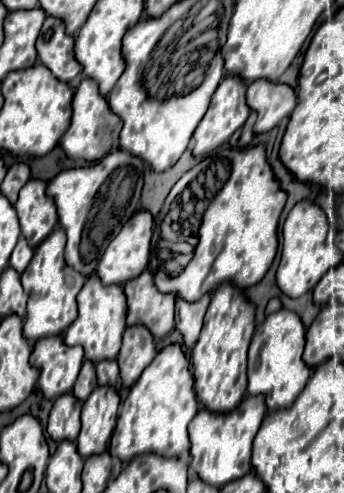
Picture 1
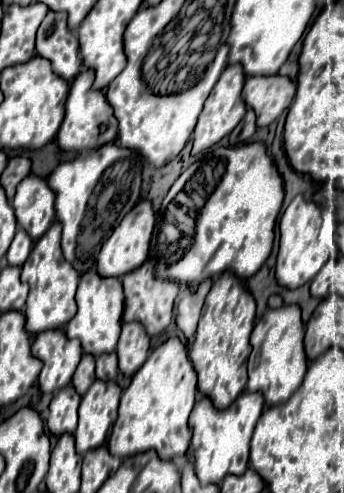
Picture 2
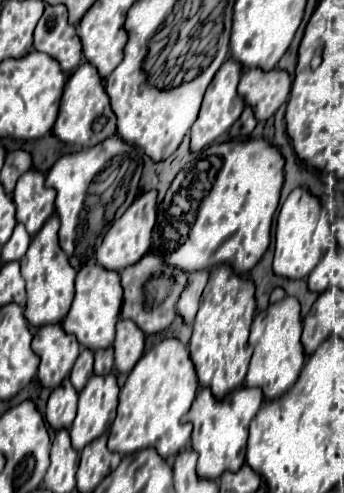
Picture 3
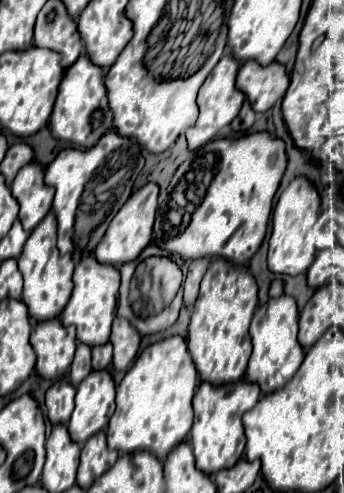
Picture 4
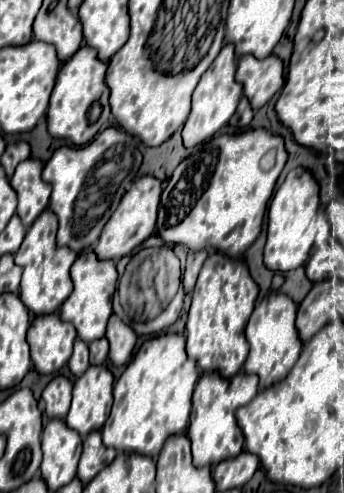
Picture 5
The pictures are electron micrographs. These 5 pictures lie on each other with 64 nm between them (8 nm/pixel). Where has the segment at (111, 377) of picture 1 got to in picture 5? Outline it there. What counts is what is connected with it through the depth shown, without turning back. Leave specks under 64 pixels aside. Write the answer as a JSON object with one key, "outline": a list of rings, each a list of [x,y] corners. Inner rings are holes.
{"outline":[[[94,340],[88,344],[90,346],[90,364],[106,364],[108,360],[108,340]]]}

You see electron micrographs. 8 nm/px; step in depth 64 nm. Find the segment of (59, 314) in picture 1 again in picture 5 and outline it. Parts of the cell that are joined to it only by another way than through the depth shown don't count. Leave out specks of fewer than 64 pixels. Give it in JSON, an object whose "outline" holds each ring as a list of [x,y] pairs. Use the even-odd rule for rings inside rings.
{"outline":[[[44,210],[40,218],[30,226],[24,244],[16,252],[16,264],[22,268],[22,284],[20,284],[20,298],[26,308],[34,316],[54,314],[60,310],[64,300],[72,294],[72,280],[70,280],[70,266],[76,260],[76,254],[70,248],[56,246],[56,228],[58,220],[52,210]]]}

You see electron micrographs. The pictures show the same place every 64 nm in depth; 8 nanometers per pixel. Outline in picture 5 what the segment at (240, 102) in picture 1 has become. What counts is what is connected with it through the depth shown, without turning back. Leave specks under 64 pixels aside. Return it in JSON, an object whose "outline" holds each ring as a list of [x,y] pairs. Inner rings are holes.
{"outline":[[[226,44],[220,50],[214,64],[204,72],[204,76],[200,78],[200,82],[194,90],[192,114],[190,114],[190,118],[182,130],[182,138],[184,138],[186,148],[194,148],[196,144],[210,140],[222,126],[228,124],[228,120],[236,112],[240,96],[242,96],[242,88],[240,88],[240,84],[236,84],[234,74],[236,74],[236,54],[234,54],[232,44]]]}

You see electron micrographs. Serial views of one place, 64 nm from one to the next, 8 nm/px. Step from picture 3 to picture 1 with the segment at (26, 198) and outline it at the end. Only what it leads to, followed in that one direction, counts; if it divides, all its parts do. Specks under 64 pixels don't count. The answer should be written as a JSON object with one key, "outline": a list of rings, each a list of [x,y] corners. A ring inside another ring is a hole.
{"outline":[[[28,180],[14,208],[20,218],[22,236],[30,248],[36,248],[58,226],[54,200],[46,196],[46,182],[42,180]]]}

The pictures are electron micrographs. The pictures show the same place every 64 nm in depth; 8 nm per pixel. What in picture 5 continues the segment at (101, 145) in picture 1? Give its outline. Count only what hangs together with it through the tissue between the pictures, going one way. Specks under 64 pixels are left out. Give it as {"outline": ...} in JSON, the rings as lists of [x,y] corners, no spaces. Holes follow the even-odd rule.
{"outline":[[[82,46],[68,62],[62,64],[62,68],[58,72],[58,78],[56,78],[52,98],[50,98],[48,116],[46,116],[50,136],[66,138],[66,140],[70,140],[74,144],[84,144],[82,134],[88,128],[88,110],[108,90],[106,82],[104,82],[106,68],[108,66],[98,60],[96,50],[90,48],[90,46]]]}

